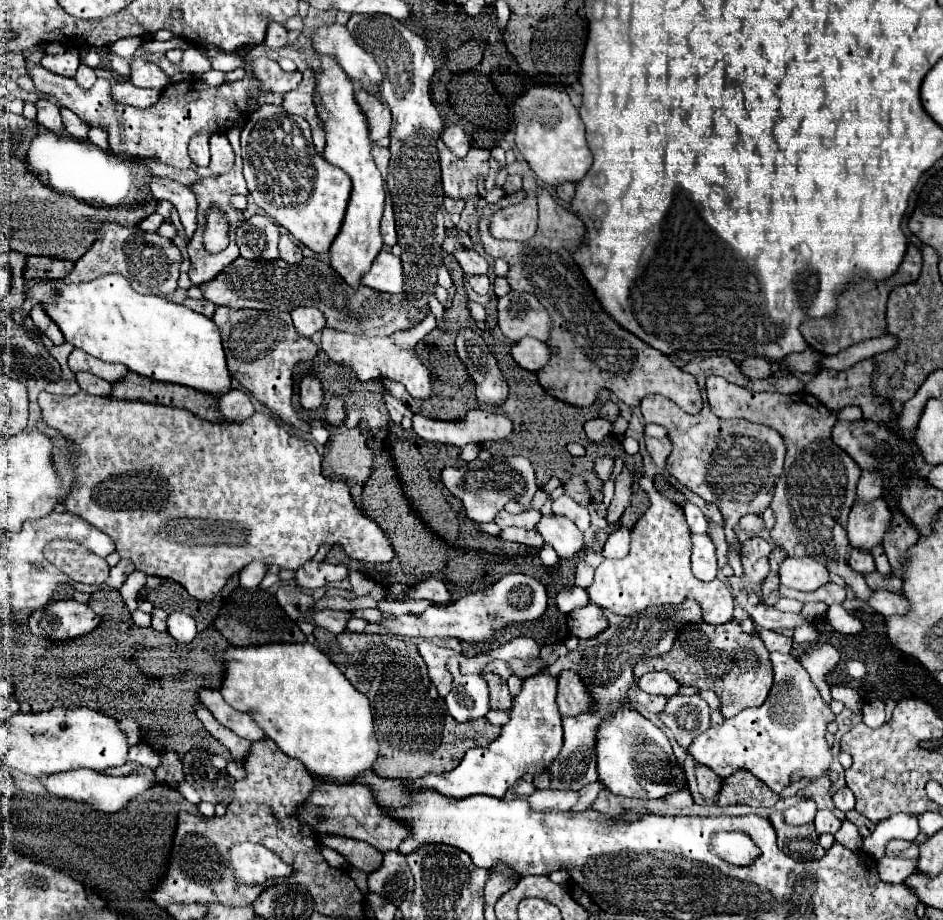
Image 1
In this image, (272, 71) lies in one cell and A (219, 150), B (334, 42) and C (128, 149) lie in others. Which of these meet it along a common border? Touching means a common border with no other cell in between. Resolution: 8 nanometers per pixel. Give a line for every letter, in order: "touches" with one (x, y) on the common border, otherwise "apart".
A: apart
B: apart
C: touches (262, 87)

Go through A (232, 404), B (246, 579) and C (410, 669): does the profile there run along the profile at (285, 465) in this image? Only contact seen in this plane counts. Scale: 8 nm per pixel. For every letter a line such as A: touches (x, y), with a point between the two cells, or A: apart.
A: touches (239, 421)
B: touches (251, 562)
C: apart

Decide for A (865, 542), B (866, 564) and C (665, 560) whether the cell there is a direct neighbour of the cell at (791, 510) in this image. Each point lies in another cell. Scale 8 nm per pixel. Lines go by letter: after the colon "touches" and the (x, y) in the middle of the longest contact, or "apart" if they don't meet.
A: touches (845, 526)
B: touches (850, 566)
C: apart

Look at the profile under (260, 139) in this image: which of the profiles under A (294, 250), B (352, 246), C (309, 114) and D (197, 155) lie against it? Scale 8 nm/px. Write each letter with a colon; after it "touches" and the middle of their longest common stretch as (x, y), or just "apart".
A: touches (295, 239)
B: touches (348, 198)
C: touches (309, 126)
D: apart

